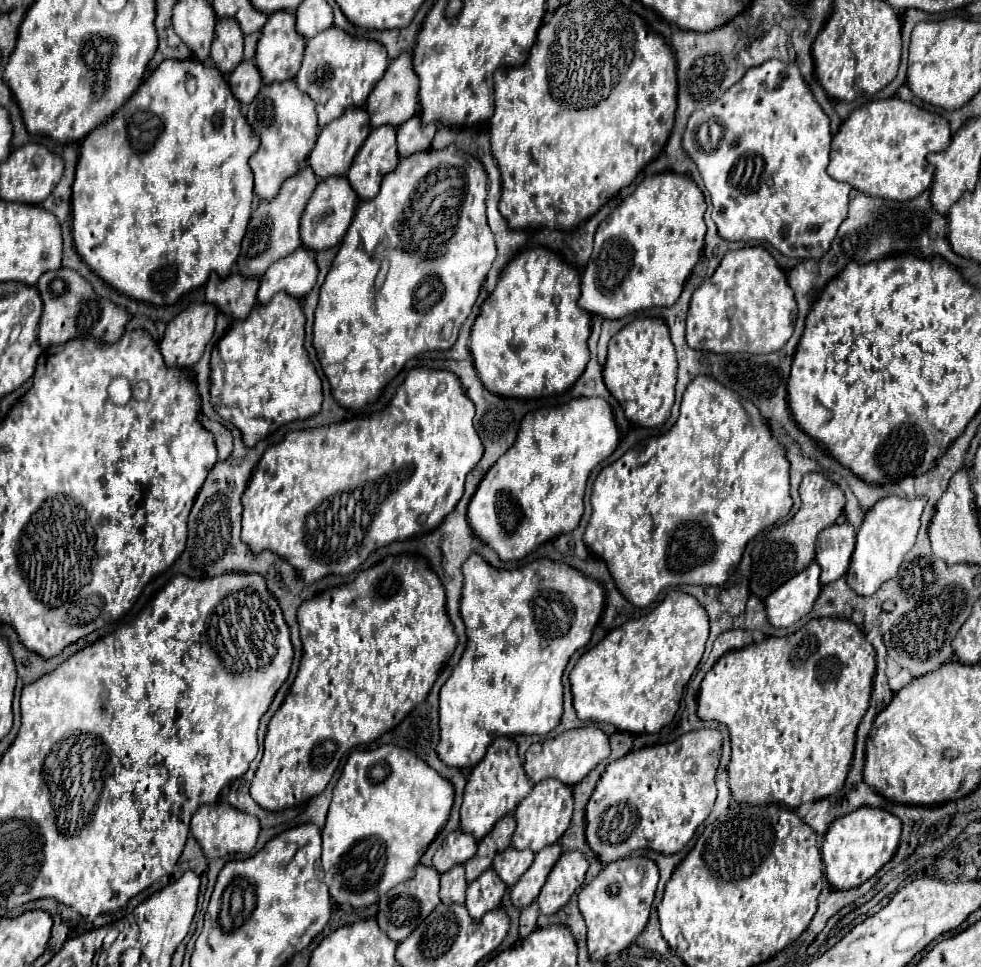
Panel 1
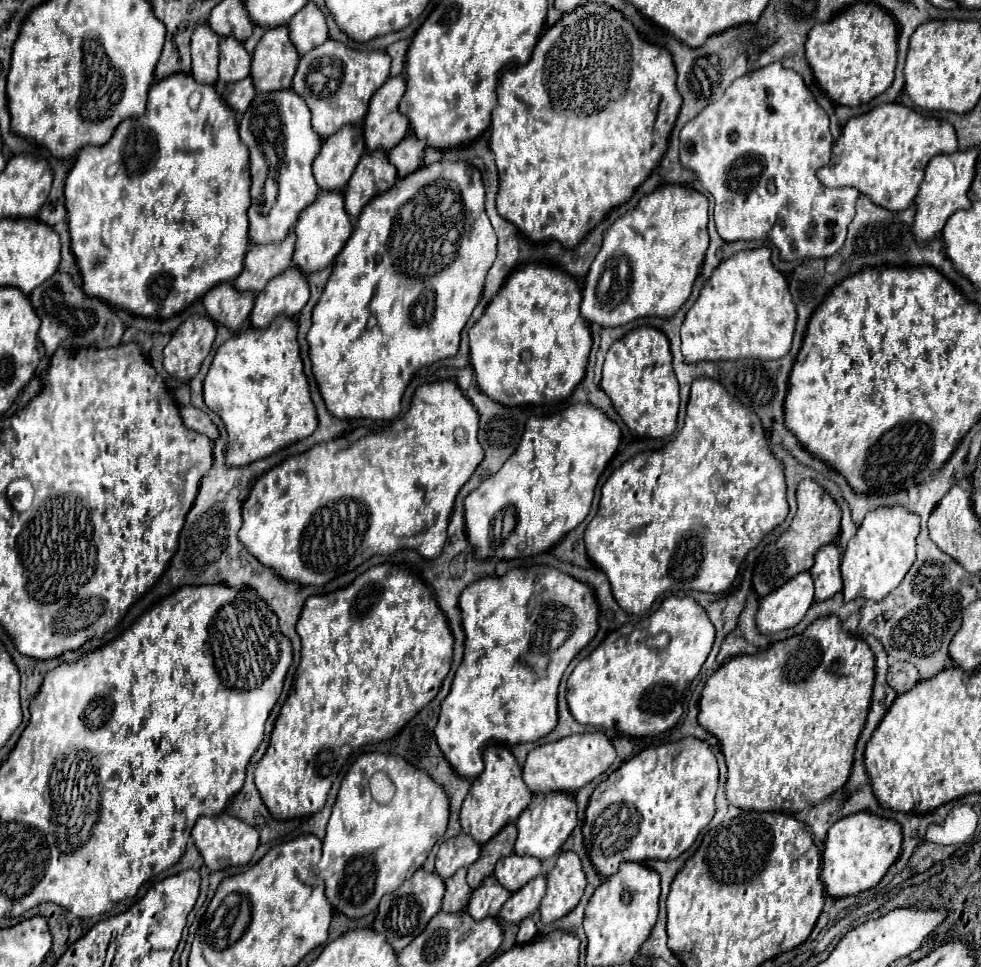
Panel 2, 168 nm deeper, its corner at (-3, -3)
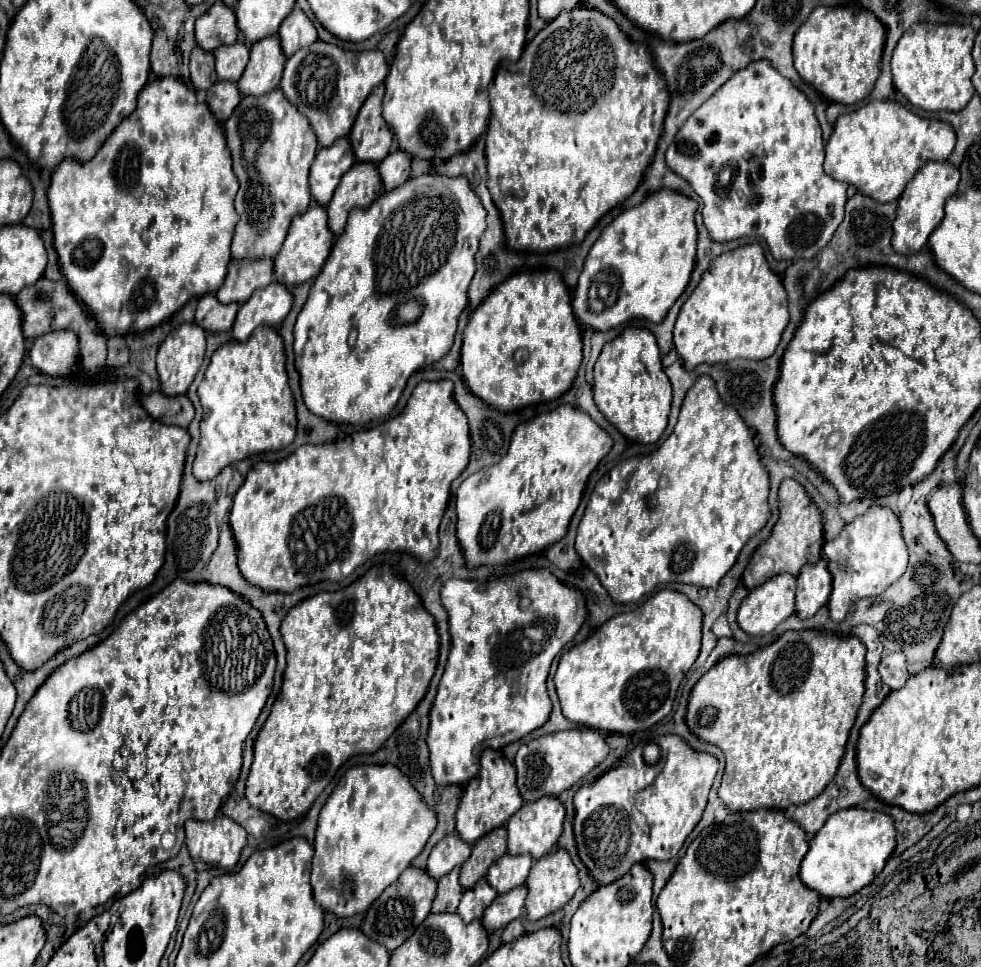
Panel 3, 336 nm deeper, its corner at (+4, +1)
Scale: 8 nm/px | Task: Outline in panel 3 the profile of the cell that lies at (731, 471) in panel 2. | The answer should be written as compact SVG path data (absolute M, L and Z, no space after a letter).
M701 375L693 387L687 391L685 399L683 399L683 405L681 405L681 415L679 415L679 421L673 429L673 433L665 439L665 443L649 453L647 457L631 457L623 463L619 463L617 467L613 467L609 473L605 473L593 493L591 493L591 499L587 503L587 509L585 509L585 515L577 527L577 539L575 539L575 551L577 555L583 559L583 563L599 577L601 585L607 589L609 597L615 601L615 603L633 603L633 601L639 601L643 595L649 595L653 589L657 587L663 587L667 583L691 583L691 585L699 585L699 587L717 587L719 581L725 577L725 573L733 567L739 551L743 549L743 545L753 537L757 535L765 525L767 521L771 519L771 509L769 509L769 503L767 503L767 497L769 497L769 473L767 469L761 465L761 459L759 459L759 453L757 453L757 445L755 445L755 435L753 431L747 427L747 423L743 421L743 417L739 415L737 409L729 407L727 403L721 401L721 397L717 395L717 389L715 389L715 383L709 375Z

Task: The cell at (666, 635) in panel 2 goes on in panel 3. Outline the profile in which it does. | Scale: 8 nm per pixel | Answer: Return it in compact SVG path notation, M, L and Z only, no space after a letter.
M661 589L639 609L609 619L559 661L553 681L563 715L611 733L635 733L659 723L671 713L679 683L699 655L701 627L701 609L673 589Z

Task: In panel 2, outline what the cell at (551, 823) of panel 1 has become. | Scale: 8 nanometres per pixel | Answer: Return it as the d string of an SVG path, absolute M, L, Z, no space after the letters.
M566 793L534 795L528 809L524 809L524 813L518 817L516 827L516 855L532 855L544 861L560 851L560 845L564 845L576 827L576 801Z

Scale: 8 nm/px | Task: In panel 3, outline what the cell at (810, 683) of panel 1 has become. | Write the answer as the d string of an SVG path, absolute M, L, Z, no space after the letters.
M805 629L805 631L789 631L783 633L777 641L769 647L763 647L751 655L727 655L717 665L713 665L693 687L689 697L689 711L687 711L687 725L689 729L707 743L717 745L725 755L725 773L719 787L719 799L727 805L729 811L751 811L751 809L787 809L791 805L807 803L809 799L817 797L827 783L833 779L845 751L845 743L849 731L855 723L861 697L863 697L863 683L865 683L865 645L857 637L839 637L835 633L823 629Z

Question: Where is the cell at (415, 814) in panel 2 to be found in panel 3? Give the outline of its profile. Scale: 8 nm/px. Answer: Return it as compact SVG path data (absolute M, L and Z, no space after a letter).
M357 765L347 769L319 815L317 837L313 843L315 857L311 869L311 887L315 901L323 909L333 911L339 917L365 913L381 895L381 891L395 883L397 877L421 853L435 827L437 813L425 803L425 799L421 799L421 793L409 783L409 779L405 779L405 775L401 775L401 771L397 771L397 767Z

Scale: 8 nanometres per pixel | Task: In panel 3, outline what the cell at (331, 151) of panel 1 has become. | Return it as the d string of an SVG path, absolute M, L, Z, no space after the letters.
M347 137L337 139L337 143L333 143L331 147L321 147L309 171L309 185L313 199L321 205L327 205L341 177L349 171L353 163L355 155Z

